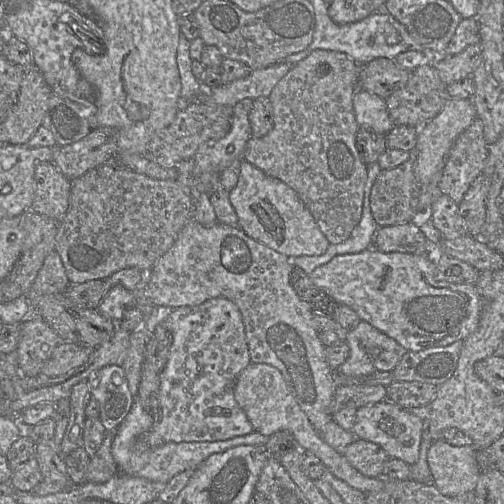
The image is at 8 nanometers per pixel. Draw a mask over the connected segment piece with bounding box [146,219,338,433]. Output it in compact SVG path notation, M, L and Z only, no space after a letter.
M190 219L170 249L147 271L147 298L154 306L171 309L200 305L217 297L233 301L242 315L251 362L268 364L281 372L294 399L319 433L333 420L331 404L338 387L337 371L333 370L326 360L326 347L314 328L313 311L290 285L291 270L288 256L252 239L239 226L233 227L218 222L206 227Z

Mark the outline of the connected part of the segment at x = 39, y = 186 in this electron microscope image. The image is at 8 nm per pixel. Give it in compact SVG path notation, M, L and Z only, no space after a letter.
M41 162L34 171L35 195L31 210L61 219L68 210L72 181L53 162Z

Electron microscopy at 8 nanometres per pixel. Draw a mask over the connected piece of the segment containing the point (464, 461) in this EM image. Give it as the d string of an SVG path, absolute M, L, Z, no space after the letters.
M444 440L434 441L427 454L431 483L449 497L474 492L480 468L473 446L453 446Z

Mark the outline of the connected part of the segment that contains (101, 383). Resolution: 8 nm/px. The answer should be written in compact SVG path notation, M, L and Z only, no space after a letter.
M108 365L88 378L90 393L99 404L100 420L104 428L114 431L131 410L134 398L129 390L125 371L121 366Z

